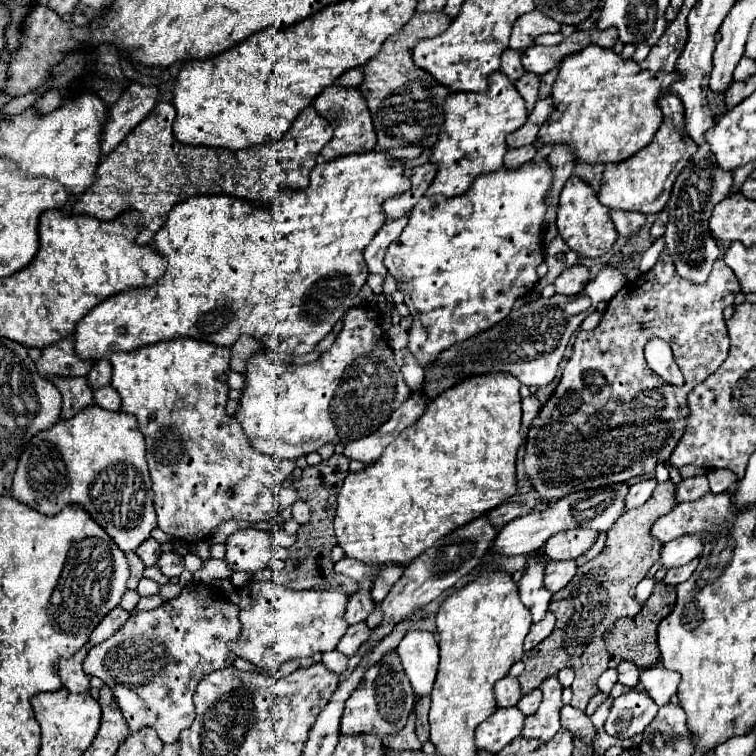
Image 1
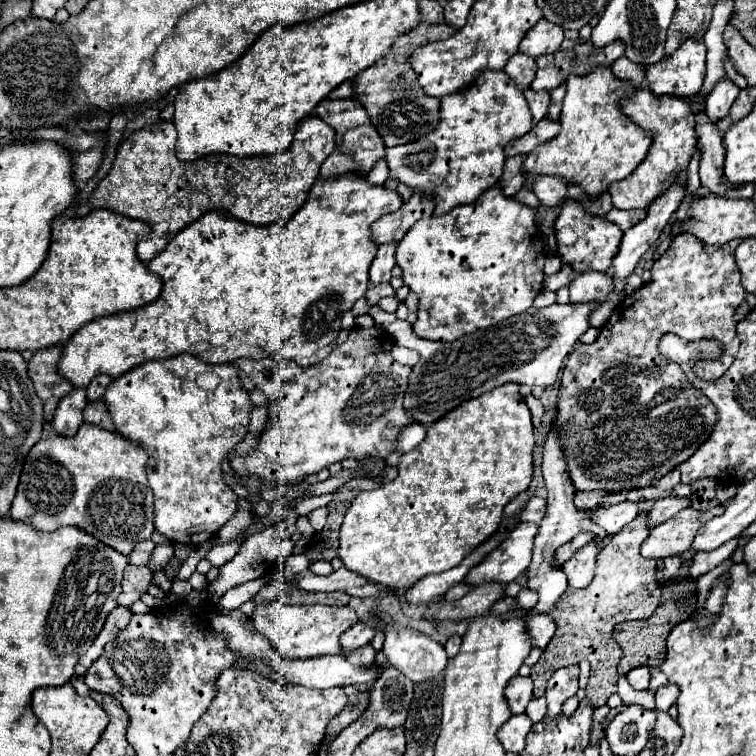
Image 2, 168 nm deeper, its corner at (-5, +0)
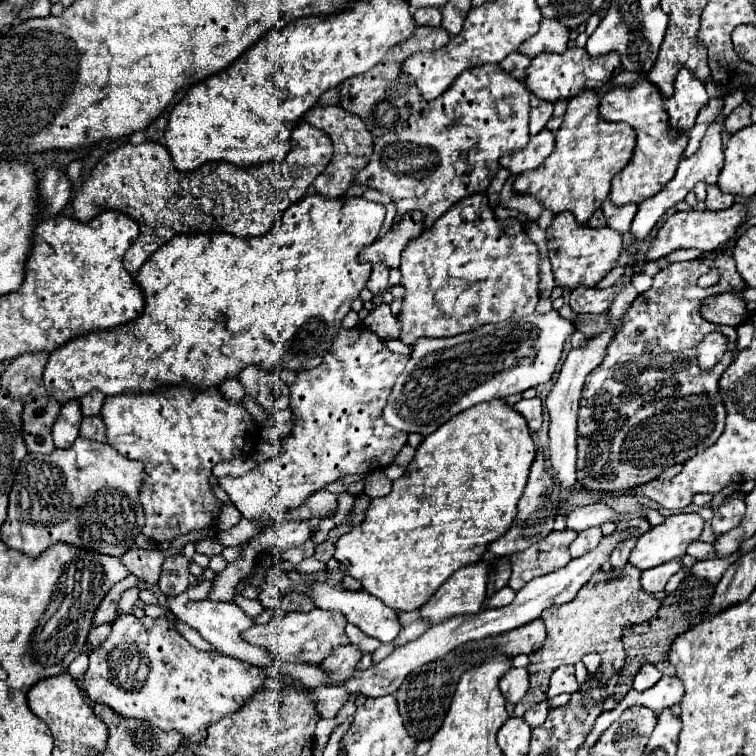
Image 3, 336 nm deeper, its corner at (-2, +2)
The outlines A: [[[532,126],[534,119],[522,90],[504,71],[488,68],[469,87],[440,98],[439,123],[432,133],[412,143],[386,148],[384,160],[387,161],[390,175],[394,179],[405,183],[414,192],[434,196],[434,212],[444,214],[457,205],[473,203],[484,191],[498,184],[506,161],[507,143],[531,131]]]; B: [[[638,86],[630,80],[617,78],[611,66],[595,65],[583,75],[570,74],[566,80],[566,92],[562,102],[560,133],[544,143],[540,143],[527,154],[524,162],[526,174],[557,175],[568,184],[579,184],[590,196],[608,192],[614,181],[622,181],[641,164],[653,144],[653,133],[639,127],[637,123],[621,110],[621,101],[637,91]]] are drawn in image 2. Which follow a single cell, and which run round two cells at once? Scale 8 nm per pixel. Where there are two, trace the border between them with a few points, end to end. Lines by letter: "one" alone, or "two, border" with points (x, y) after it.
A: one
B: one

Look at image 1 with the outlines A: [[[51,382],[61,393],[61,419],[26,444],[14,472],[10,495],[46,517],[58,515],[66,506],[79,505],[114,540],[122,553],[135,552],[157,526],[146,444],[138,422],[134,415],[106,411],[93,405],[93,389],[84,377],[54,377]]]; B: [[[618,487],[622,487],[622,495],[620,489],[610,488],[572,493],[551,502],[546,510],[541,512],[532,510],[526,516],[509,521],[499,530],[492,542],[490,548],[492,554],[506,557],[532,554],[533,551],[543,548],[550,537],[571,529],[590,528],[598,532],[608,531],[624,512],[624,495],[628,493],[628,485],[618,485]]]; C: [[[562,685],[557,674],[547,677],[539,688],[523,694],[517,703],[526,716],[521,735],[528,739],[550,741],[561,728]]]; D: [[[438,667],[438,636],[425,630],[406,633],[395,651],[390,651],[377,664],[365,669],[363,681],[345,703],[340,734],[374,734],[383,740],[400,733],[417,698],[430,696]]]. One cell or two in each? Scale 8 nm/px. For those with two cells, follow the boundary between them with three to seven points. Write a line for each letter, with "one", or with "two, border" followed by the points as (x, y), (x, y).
A: two, border (92, 405), (89, 404), (69, 418), (61, 418)
B: one
C: two, border (539, 688), (542, 693), (540, 703), (537, 709), (527, 716)
D: two, border (395, 650), (403, 672), (417, 697)

